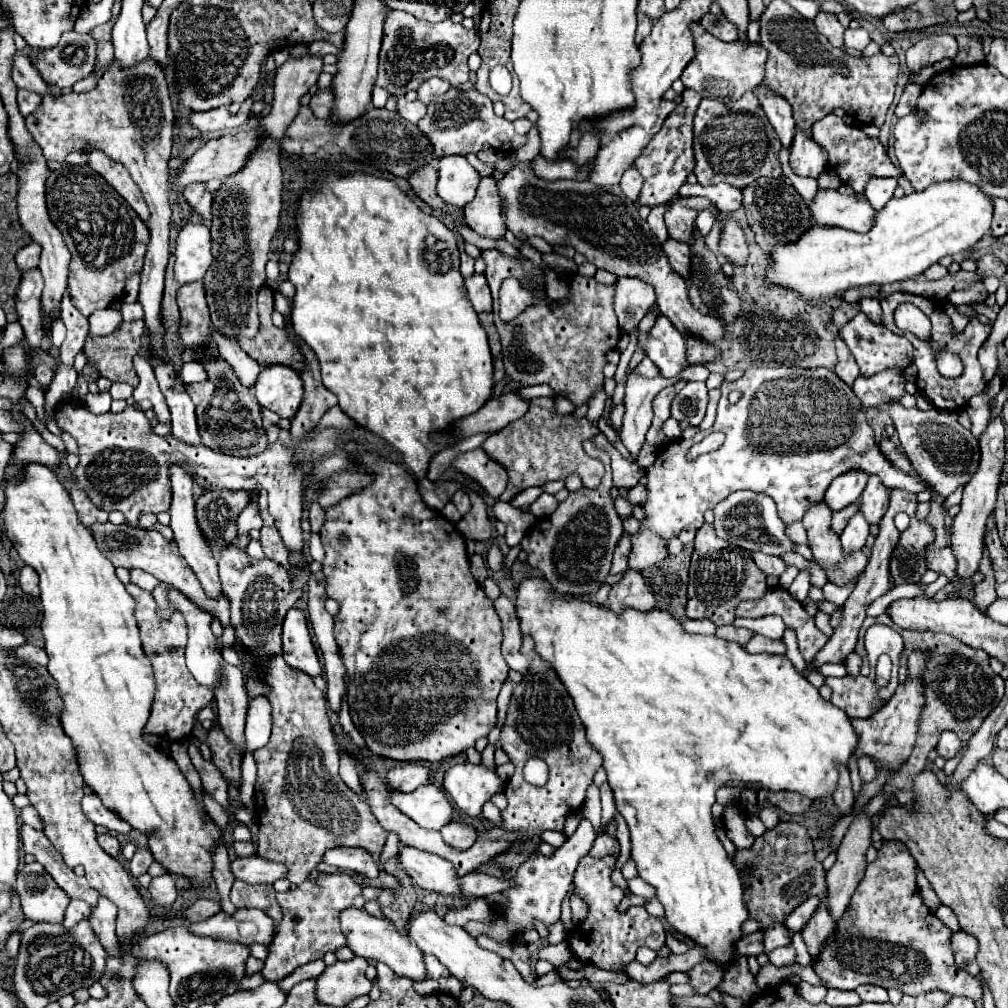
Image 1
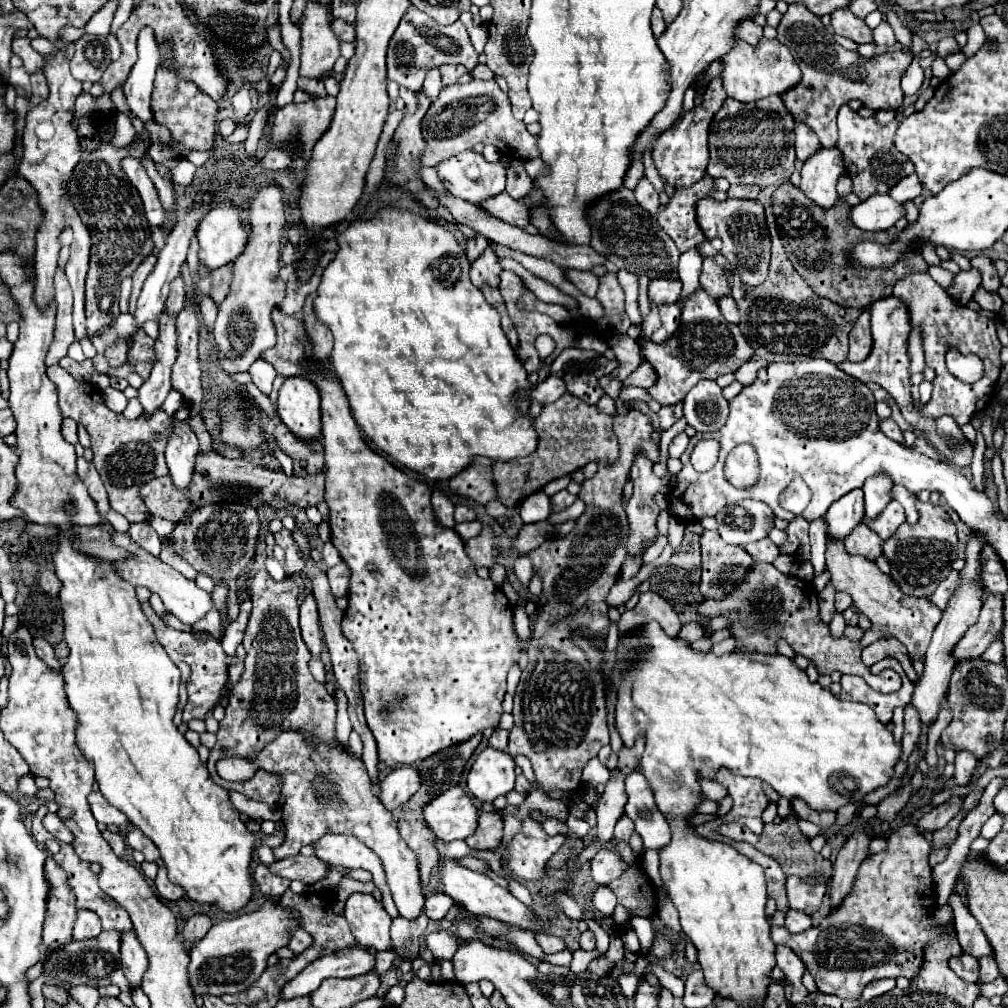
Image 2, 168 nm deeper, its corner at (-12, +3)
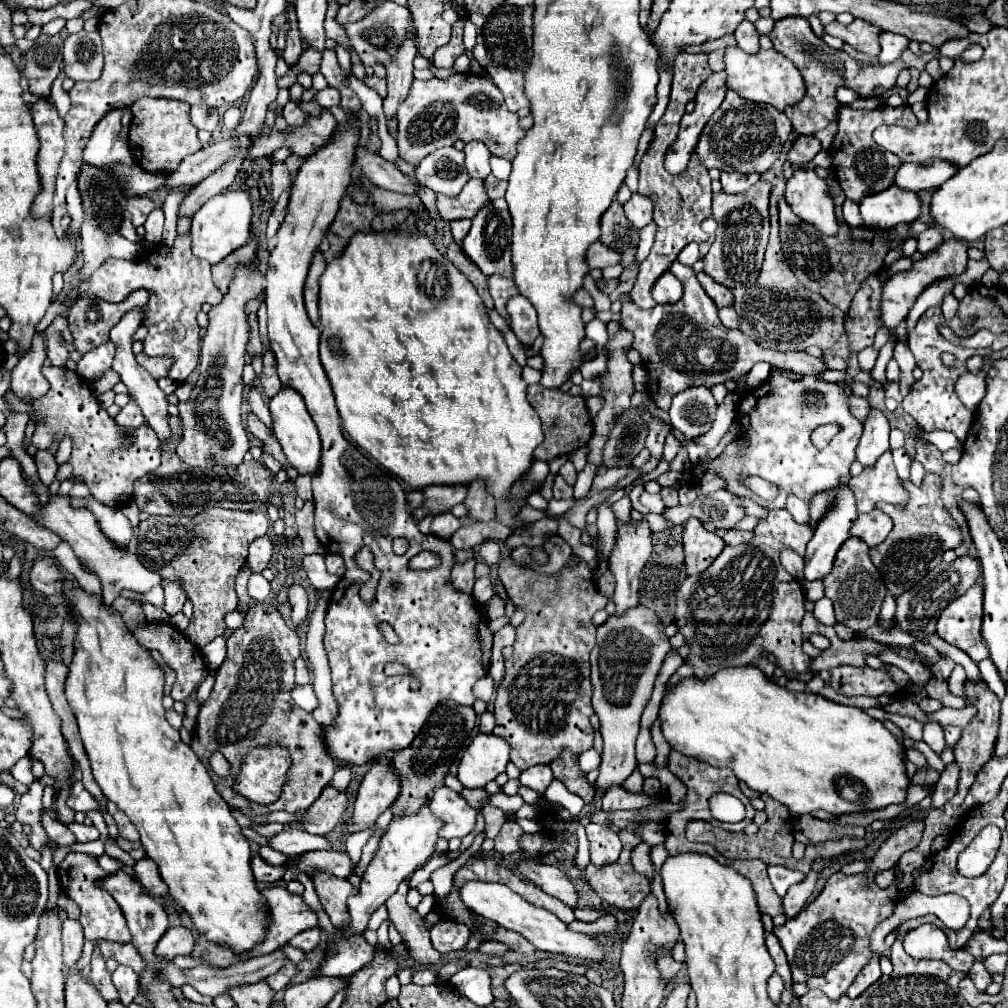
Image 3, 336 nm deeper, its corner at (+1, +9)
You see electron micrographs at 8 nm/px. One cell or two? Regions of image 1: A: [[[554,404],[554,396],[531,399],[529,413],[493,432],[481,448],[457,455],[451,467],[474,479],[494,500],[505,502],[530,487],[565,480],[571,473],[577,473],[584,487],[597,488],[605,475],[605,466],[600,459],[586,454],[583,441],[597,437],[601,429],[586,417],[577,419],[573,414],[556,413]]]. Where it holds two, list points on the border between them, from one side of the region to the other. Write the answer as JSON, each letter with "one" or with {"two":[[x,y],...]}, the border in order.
{"A":{"two":[[481,448],[501,466],[506,474],[506,486],[499,495],[499,499]]}}

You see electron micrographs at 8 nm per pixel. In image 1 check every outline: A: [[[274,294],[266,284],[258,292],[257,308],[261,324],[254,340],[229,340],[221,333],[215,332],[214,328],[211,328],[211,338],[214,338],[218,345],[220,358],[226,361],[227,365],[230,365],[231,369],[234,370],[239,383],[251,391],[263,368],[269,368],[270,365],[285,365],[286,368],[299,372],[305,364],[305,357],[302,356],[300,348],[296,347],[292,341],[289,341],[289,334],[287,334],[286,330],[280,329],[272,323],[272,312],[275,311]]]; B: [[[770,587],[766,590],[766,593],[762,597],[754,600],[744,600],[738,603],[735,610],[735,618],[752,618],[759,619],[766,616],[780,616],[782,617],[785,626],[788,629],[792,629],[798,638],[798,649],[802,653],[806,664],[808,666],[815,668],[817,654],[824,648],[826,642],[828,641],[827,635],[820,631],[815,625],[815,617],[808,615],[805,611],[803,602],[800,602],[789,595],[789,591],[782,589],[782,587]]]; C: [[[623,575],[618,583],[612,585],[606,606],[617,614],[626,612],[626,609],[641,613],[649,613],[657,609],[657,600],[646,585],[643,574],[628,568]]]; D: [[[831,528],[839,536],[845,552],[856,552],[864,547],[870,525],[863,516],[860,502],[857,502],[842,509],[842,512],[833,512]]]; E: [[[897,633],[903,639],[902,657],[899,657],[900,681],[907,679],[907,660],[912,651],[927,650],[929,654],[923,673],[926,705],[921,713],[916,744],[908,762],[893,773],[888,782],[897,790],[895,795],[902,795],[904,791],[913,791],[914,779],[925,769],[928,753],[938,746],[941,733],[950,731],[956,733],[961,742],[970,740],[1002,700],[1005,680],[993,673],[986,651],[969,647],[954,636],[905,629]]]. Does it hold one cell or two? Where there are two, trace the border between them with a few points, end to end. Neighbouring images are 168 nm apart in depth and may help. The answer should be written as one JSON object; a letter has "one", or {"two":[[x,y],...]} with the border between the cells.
{"A":{"two":[[237,340],[237,343],[262,368]]},"B":"one","C":"one","D":{"two":[[857,504],[857,510],[848,521],[840,536]]},"E":"one"}

